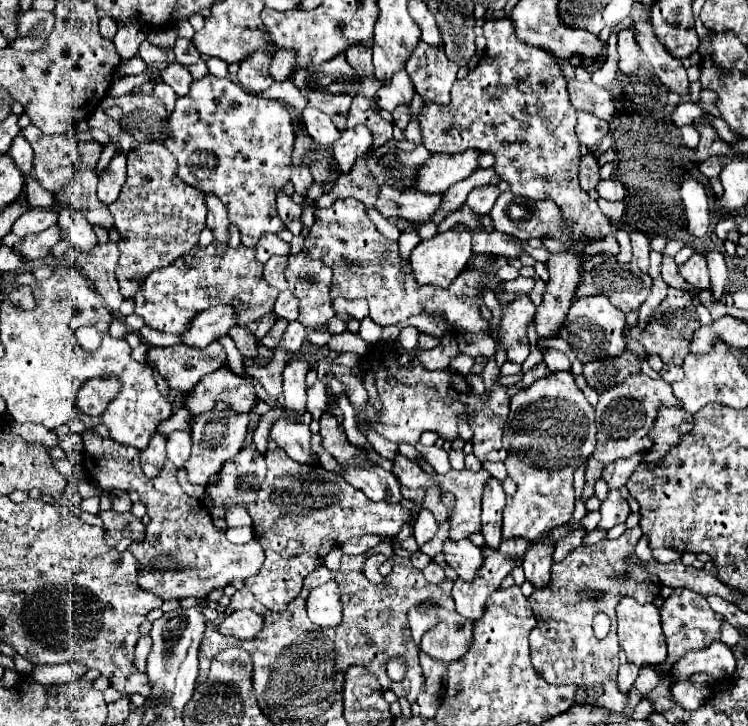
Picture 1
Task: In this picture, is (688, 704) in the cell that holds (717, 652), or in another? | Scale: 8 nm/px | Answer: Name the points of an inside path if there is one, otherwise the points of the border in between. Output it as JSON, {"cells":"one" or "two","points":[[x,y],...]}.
{"cells":"two","points":[[673,683],[686,681],[688,677],[691,677],[695,674],[711,674],[711,676],[717,680]]}

